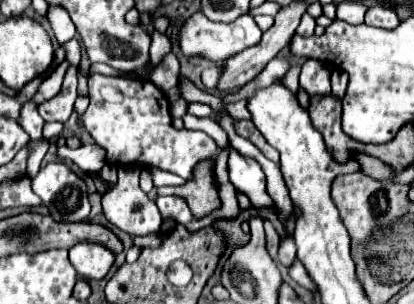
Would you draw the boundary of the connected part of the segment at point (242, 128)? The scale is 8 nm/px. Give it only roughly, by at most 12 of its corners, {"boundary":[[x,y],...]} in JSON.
{"boundary":[[236,121],[240,137],[252,141],[270,161],[278,163],[276,149],[264,143],[252,121]]}

